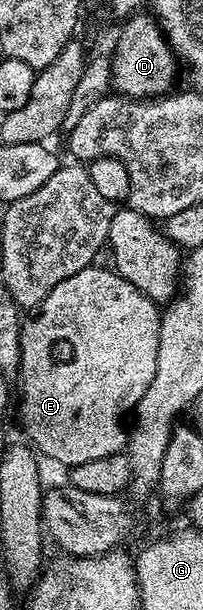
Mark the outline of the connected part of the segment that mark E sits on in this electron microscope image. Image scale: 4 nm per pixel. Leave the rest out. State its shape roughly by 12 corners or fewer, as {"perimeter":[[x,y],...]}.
{"perimeter":[[109,266],[23,318],[22,427],[66,469],[119,454],[159,304]]}

